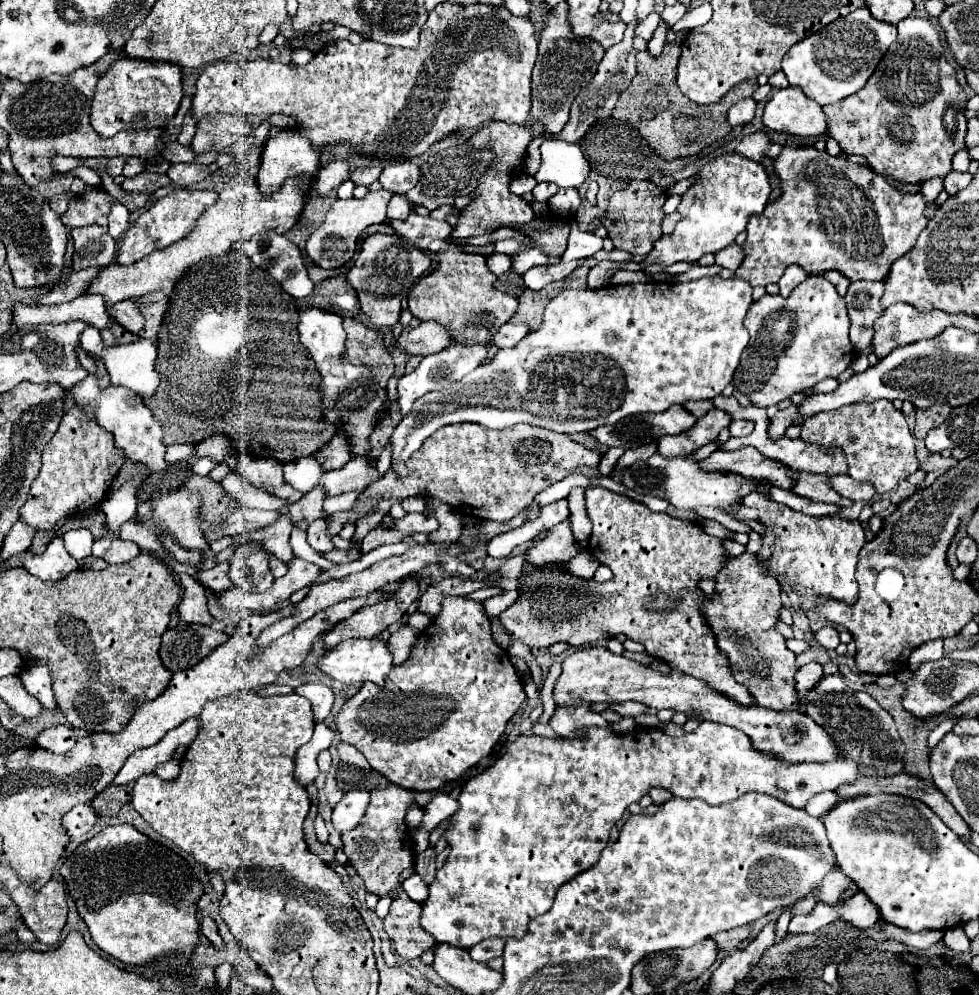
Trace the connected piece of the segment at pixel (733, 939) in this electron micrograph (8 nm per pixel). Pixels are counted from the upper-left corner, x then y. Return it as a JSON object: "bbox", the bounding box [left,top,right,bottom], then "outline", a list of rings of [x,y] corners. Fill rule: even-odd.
{"bbox":[712,926,750,950],"outline":[[[742,926],[742,928],[736,928],[736,930],[726,930],[726,932],[720,932],[720,934],[714,934],[712,940],[716,942],[716,946],[720,950],[730,950],[730,948],[738,948],[750,934],[750,926]]]}

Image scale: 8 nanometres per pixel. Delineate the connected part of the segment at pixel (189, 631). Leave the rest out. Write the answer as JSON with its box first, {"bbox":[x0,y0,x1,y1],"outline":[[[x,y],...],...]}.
{"bbox":[160,622,228,672],"outline":[[[178,622],[176,628],[162,634],[160,660],[170,672],[180,672],[196,666],[214,648],[224,644],[228,636],[212,626]]]}

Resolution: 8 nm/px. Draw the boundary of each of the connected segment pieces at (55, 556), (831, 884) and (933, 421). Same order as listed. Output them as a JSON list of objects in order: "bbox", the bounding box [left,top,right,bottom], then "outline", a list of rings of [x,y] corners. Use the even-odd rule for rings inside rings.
[{"bbox":[4,536,78,582],"outline":[[[56,536],[56,538],[52,538],[52,542],[48,544],[48,548],[46,548],[42,554],[34,556],[34,554],[30,554],[30,552],[24,552],[24,554],[12,556],[12,558],[6,562],[4,570],[14,568],[14,566],[26,568],[30,574],[34,574],[34,576],[40,578],[40,580],[52,580],[52,582],[56,582],[56,580],[66,578],[68,572],[76,570],[76,568],[78,568],[78,560],[74,560],[74,558],[66,552],[64,540]]]},{"bbox":[816,864,852,906],"outline":[[[836,864],[836,868],[828,876],[824,876],[824,882],[818,886],[818,890],[816,890],[818,900],[836,906],[846,900],[844,894],[850,890],[850,884],[852,884],[852,880]]]},{"bbox":[914,406,950,440],"outline":[[[930,406],[928,410],[916,410],[916,426],[914,426],[914,436],[924,440],[928,430],[940,426],[948,414],[950,414],[950,406]]]}]

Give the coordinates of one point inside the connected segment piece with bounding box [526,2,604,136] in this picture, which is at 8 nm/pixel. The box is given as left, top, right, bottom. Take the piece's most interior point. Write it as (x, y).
(565, 64)

